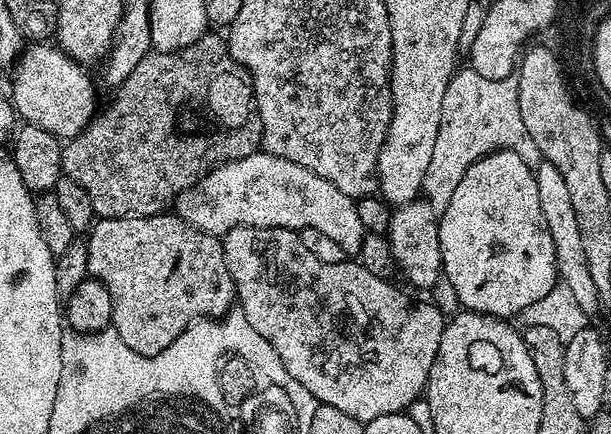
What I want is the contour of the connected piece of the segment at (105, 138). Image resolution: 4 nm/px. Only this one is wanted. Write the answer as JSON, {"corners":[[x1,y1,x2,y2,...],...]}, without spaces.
{"corners":[[207,33,195,45,191,45,182,51,150,51,139,65,135,65,131,77,123,81,121,86,116,88,113,104,102,110,94,118,93,122,85,128,81,134,68,140,61,149,61,169,64,178,75,181,75,185,82,187,91,197,94,216,102,219,130,219,131,217,151,217,168,212,176,204,177,199,189,187,193,186,201,176,207,174,213,167,224,163,234,163,236,159,242,159,254,153,261,147,261,118,257,112,257,102,253,96,253,82,249,76,249,70,239,61,235,61,229,52,229,44,224,38,221,39,217,33]]}

